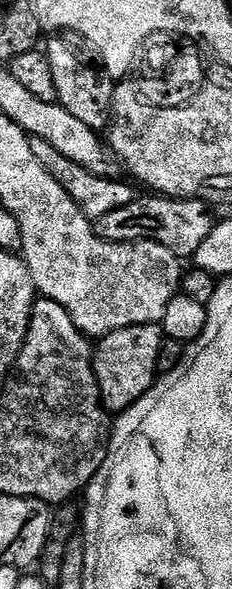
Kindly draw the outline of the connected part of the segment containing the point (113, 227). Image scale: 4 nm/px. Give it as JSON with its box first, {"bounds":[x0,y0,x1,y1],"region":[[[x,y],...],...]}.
{"bounds":[95,193,213,256],"region":[[[155,193],[145,196],[145,199],[133,198],[130,205],[122,205],[122,209],[114,209],[114,213],[106,213],[106,217],[95,220],[96,235],[111,243],[137,243],[140,239],[149,239],[152,243],[166,245],[175,255],[195,256],[198,245],[202,245],[212,232],[213,208],[201,199],[174,199]]]}

